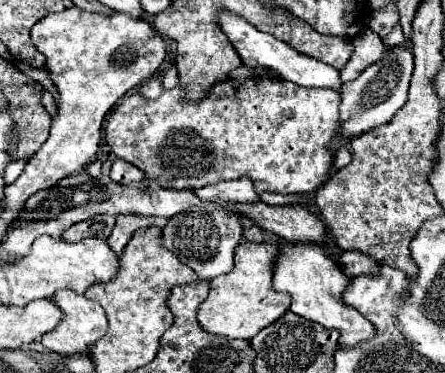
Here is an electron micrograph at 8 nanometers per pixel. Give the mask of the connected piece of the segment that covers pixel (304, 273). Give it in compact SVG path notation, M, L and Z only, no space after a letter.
M279 239L279 255L275 257L275 261L277 265L273 267L271 285L275 291L287 291L291 295L293 313L321 323L327 329L337 329L341 333L339 343L343 347L355 347L375 335L373 325L359 311L343 303L341 295L351 281L343 275L341 267L325 253L321 245L291 245L289 241Z

